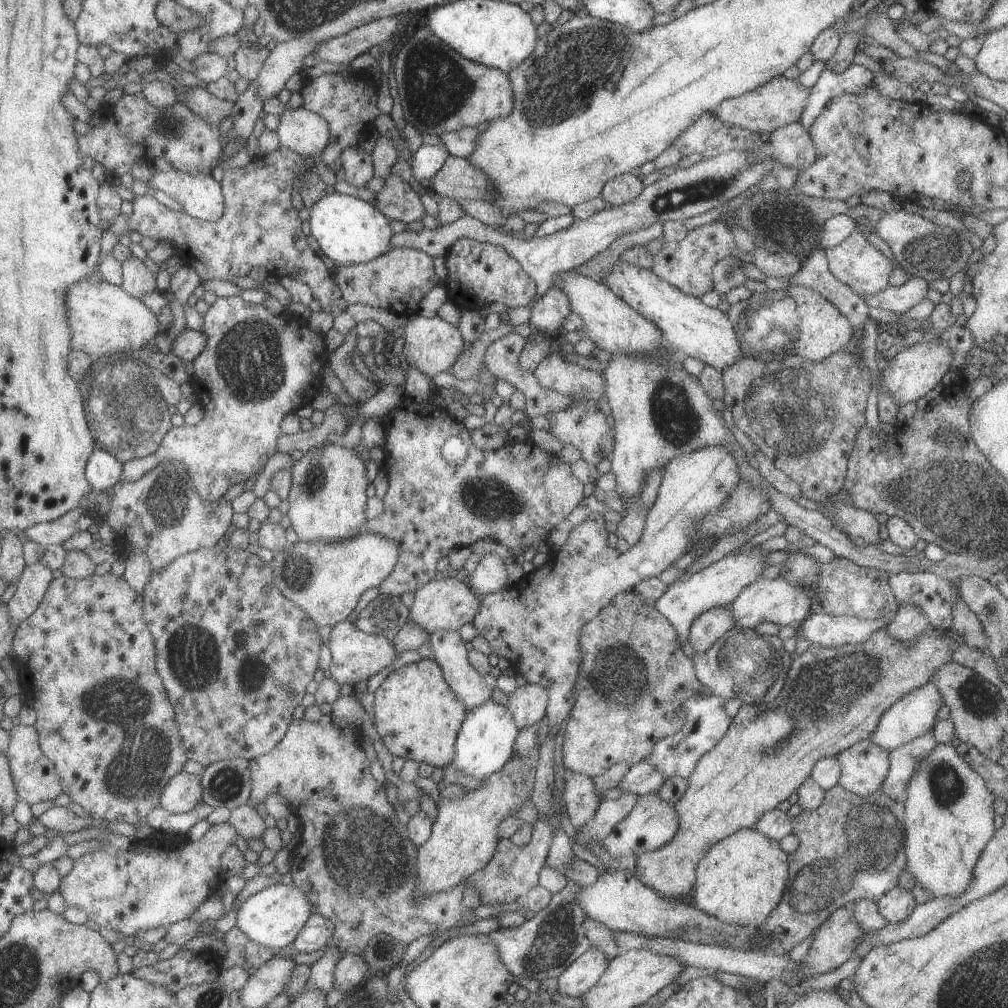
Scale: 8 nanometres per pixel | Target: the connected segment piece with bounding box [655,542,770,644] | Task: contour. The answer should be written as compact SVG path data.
M759 542L749 550L742 549L733 554L728 553L700 572L692 574L688 580L676 581L669 585L669 589L656 601L655 607L672 623L684 644L689 640L690 627L696 617L711 608L731 605L743 588L763 576L764 570L770 566L767 564L768 555L769 552L762 548Z

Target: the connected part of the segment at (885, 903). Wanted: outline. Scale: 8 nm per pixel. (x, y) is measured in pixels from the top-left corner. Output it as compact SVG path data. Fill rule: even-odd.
M900 885L881 896L877 905L879 906L880 914L889 923L899 923L906 920L917 907L912 891Z

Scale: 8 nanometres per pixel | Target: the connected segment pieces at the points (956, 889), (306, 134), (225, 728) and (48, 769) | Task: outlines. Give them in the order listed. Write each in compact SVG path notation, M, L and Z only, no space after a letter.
M938 743L918 764L907 784L905 800L907 870L931 892L931 898L956 896L968 888L974 867L988 841L994 836L994 800L986 781L968 764L956 747L950 743Z
M304 106L283 112L277 134L280 146L305 157L318 157L331 137L329 122Z
M216 544L212 548L201 548L179 556L167 567L152 571L142 594L144 620L157 648L156 668L168 691L169 701L174 707L186 756L206 768L209 764L226 759L240 757L249 761L257 756L268 754L284 738L284 733L293 721L292 713L301 705L302 698L307 693L306 686L314 680L314 672L318 670L318 660L320 660L320 646L323 644L314 619L296 603L288 600L274 584L271 563L260 559L251 547L220 548Z
M14 725L9 731L11 742L6 756L9 760L13 781L20 799L29 805L54 800L61 792L61 778L55 764L42 752L39 734L35 726Z

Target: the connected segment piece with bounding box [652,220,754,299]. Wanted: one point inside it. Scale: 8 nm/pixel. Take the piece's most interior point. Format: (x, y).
(687, 264)

